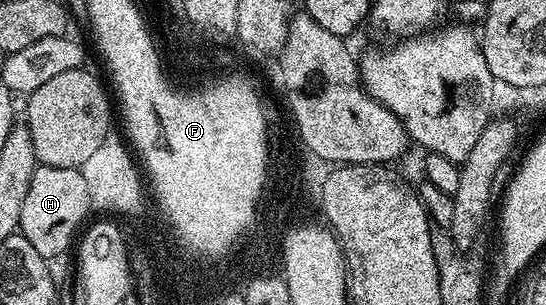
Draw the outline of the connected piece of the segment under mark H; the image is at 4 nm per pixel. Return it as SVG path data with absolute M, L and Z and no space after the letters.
M37 164L30 179L30 191L26 191L26 200L22 203L18 232L30 239L38 255L46 259L60 257L71 245L73 248L82 226L89 220L87 217L91 204L90 186L80 169Z

